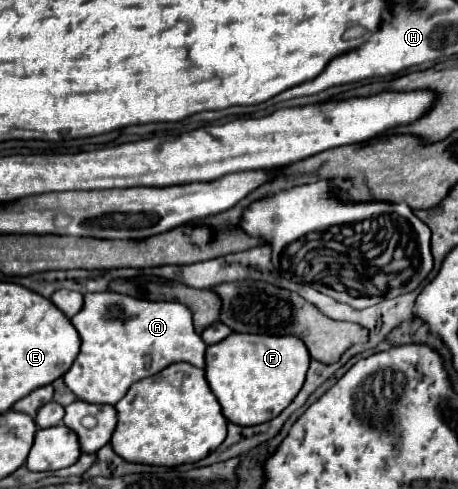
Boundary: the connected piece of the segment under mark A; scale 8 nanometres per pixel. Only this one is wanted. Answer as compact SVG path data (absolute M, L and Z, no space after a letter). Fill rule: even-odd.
M115 292L85 294L83 310L75 314L75 318L71 318L71 324L81 336L81 352L63 376L63 380L79 400L87 400L91 404L117 404L133 382L149 378L173 362L189 362L197 368L205 368L207 344L201 340L199 334L195 334L189 308L179 302L149 302ZM111 310L117 310L119 314L115 322L107 322L107 318L103 318L103 314Z

